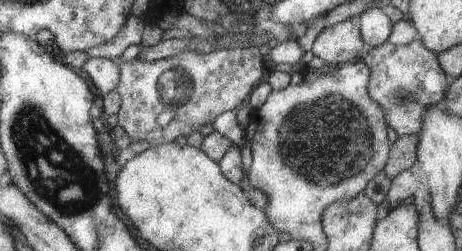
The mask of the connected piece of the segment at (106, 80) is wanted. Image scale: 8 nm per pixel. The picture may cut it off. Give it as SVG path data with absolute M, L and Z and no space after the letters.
M89 58L83 64L83 70L89 74L101 96L109 96L121 84L121 62L107 58Z

